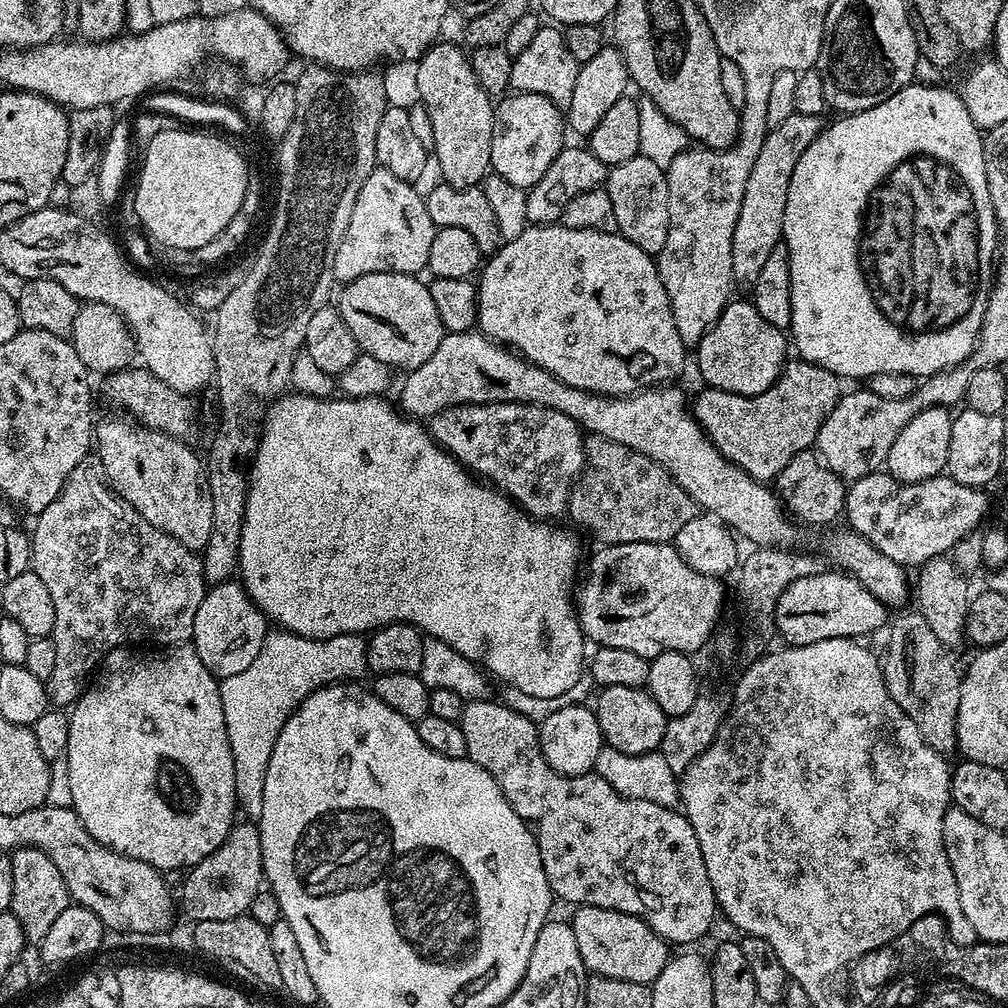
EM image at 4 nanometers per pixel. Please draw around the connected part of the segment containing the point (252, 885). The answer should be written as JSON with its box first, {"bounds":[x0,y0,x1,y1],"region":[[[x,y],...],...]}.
{"bounds":[178,822,264,922],"region":[[[241,822],[235,823],[228,832],[227,838],[225,842],[223,842],[222,846],[218,848],[218,850],[214,851],[213,854],[207,856],[206,859],[203,859],[202,862],[195,864],[190,871],[187,873],[187,876],[184,880],[183,887],[179,889],[178,892],[178,904],[184,907],[184,912],[186,915],[189,916],[192,922],[195,921],[222,921],[225,918],[234,918],[238,916],[245,915],[248,911],[250,906],[250,902],[253,901],[254,894],[261,891],[264,879],[263,879],[263,872],[264,872],[264,863],[262,862],[262,850],[261,850],[261,836],[260,836],[260,829],[259,827],[252,822],[244,822],[248,824],[240,824]]]}

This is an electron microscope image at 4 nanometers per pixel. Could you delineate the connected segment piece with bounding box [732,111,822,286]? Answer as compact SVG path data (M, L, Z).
M796 111L790 114L790 118L769 127L766 142L762 142L762 150L758 150L758 158L754 158L754 166L746 182L746 194L742 194L742 210L738 210L738 226L734 226L732 279L737 285L751 286L758 282L758 273L764 269L774 246L781 244L790 174L794 174L794 166L798 166L798 158L806 154L806 146L818 138L822 130L820 122L820 116Z

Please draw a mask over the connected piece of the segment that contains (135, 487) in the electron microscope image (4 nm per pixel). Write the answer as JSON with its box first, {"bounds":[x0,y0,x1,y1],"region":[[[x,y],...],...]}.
{"bounds":[94,414,214,550],"region":[[[112,414],[116,416],[108,416],[104,421],[97,423],[94,428],[94,452],[100,457],[102,466],[104,467],[104,479],[108,481],[113,492],[125,500],[134,510],[138,510],[138,514],[142,514],[142,518],[146,518],[146,522],[150,522],[150,526],[154,526],[158,530],[162,530],[166,534],[170,534],[174,538],[178,538],[178,542],[182,542],[182,546],[193,550],[203,550],[206,541],[210,539],[210,530],[214,522],[214,506],[210,502],[210,486],[208,485],[208,470],[203,459],[200,460],[191,452],[189,445],[183,440],[177,440],[174,436],[167,436],[165,432],[158,430],[150,430],[143,426],[134,426],[131,419],[125,418],[120,414]]]}

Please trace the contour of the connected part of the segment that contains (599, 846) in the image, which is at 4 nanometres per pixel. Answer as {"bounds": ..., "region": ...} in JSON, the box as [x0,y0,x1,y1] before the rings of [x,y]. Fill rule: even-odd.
{"bounds":[458,698,718,945],"region":[[[492,698],[487,700],[468,700],[464,705],[458,723],[462,734],[466,737],[467,759],[474,761],[478,766],[482,766],[482,770],[486,770],[491,774],[498,782],[498,786],[502,790],[506,802],[510,802],[510,806],[514,806],[517,814],[523,820],[528,821],[529,825],[534,826],[536,841],[542,854],[542,866],[548,875],[553,897],[557,901],[565,900],[566,903],[572,904],[571,906],[589,904],[590,906],[602,906],[610,910],[618,910],[622,914],[637,916],[638,918],[642,918],[642,922],[646,922],[650,926],[650,930],[654,930],[654,934],[658,934],[663,940],[668,941],[669,945],[695,945],[692,944],[695,940],[702,939],[711,930],[712,919],[718,916],[718,905],[714,890],[710,886],[710,874],[706,874],[706,862],[702,858],[702,846],[698,846],[698,834],[694,834],[694,826],[690,826],[690,822],[685,818],[683,811],[677,810],[676,808],[658,806],[658,802],[646,802],[638,798],[626,798],[622,794],[615,792],[610,786],[610,782],[606,782],[601,776],[595,774],[589,774],[587,776],[558,775],[548,765],[540,749],[538,724],[531,721],[530,718],[516,713],[514,709],[508,708],[504,702],[495,704],[494,701],[495,699]]]}

